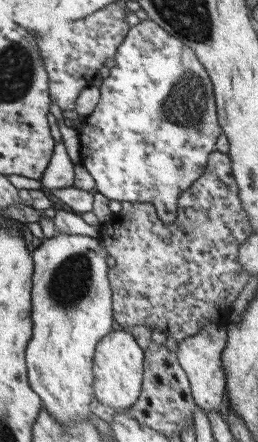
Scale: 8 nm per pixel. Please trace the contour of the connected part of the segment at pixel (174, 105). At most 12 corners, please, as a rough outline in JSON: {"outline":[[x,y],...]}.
{"outline":[[131,26],[78,129],[113,201],[173,224],[222,135],[196,52]]}

